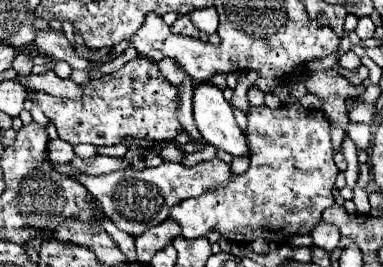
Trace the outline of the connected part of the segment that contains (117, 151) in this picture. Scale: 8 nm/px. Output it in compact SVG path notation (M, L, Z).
M117 144L117 146L99 146L97 154L105 154L105 156L113 156L113 158L123 158L127 152L125 144Z

